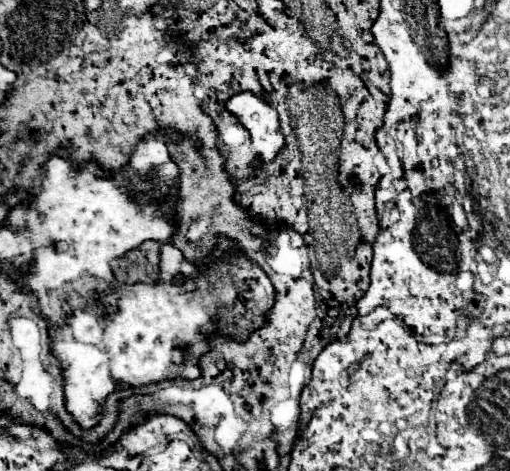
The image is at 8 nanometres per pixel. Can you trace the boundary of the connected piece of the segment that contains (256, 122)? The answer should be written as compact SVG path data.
M238 93L226 101L226 109L234 113L250 131L252 147L258 153L260 161L270 163L282 149L274 147L276 133L280 131L278 113L274 111L274 107L254 93Z

